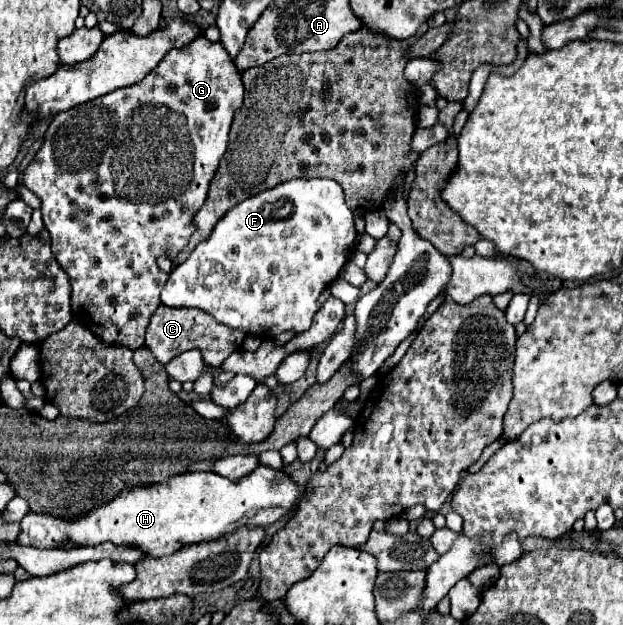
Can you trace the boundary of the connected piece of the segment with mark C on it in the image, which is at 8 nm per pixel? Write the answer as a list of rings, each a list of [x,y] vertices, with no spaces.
[[[159,304],[157,312],[151,316],[151,322],[149,322],[149,328],[145,334],[145,346],[153,352],[153,356],[161,364],[171,362],[175,356],[179,356],[185,350],[197,348],[209,366],[221,366],[229,354],[233,354],[241,348],[243,338],[245,338],[243,330],[235,330],[225,324],[219,324],[203,310],[165,308],[165,304]]]

